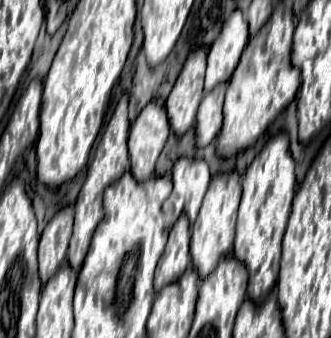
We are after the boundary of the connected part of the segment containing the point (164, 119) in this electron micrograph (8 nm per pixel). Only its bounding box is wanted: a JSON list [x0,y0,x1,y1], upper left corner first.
[129,99,169,181]

